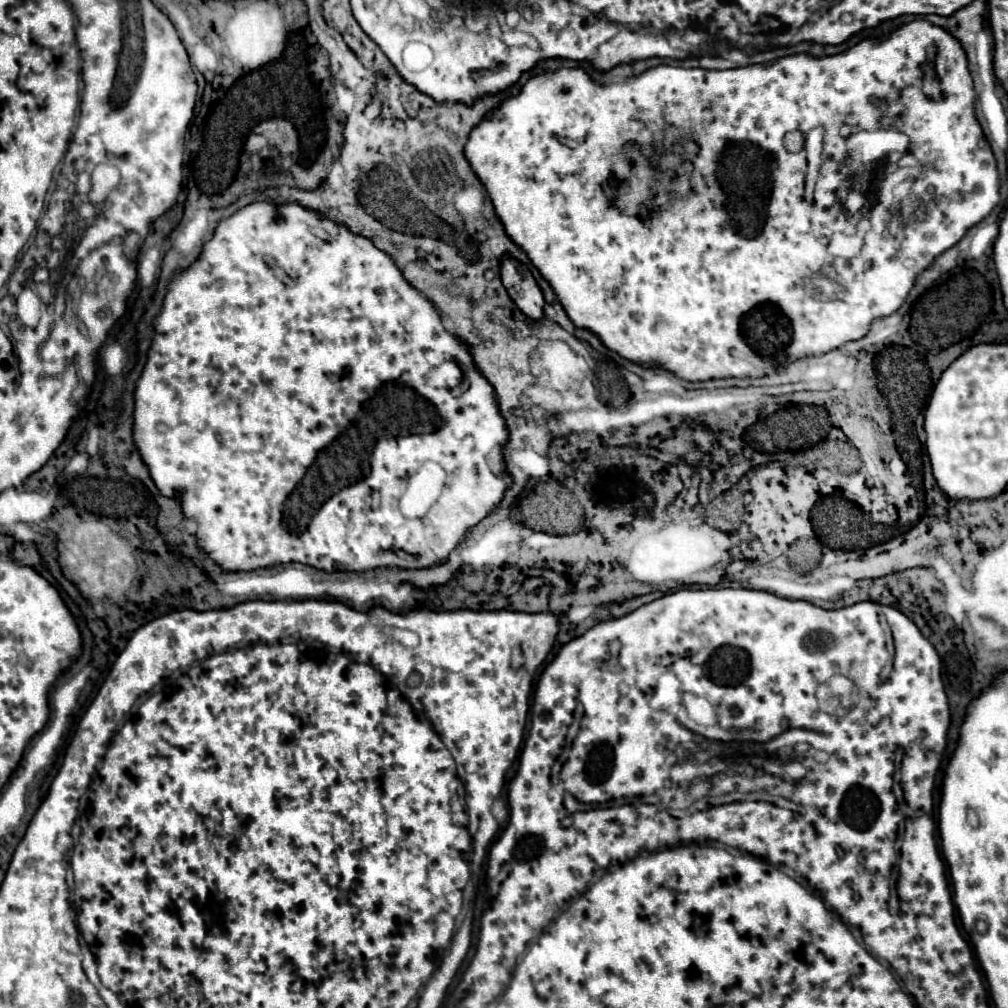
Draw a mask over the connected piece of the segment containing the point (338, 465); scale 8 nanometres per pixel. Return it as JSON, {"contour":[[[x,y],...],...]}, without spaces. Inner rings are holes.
{"contour":[[[260,200],[260,202],[252,202],[240,210],[236,210],[232,216],[224,218],[218,222],[216,230],[214,230],[214,236],[202,246],[202,252],[198,256],[198,260],[194,260],[188,268],[184,270],[176,270],[174,276],[170,278],[168,286],[166,286],[166,296],[164,296],[164,302],[162,302],[162,310],[160,314],[154,318],[152,322],[152,330],[154,330],[154,338],[152,338],[152,344],[146,352],[146,364],[144,364],[144,370],[140,374],[140,378],[136,380],[136,388],[134,388],[134,428],[132,428],[132,438],[134,438],[134,446],[142,458],[142,462],[148,466],[150,470],[150,478],[154,480],[156,488],[168,496],[168,498],[174,498],[176,490],[180,490],[180,502],[184,504],[184,518],[186,520],[192,520],[198,524],[194,536],[196,536],[196,544],[202,552],[206,552],[210,556],[210,560],[214,560],[224,572],[234,572],[234,570],[258,570],[258,568],[270,568],[270,566],[276,566],[276,564],[288,564],[288,562],[300,562],[300,564],[306,564],[306,566],[312,566],[312,568],[318,568],[318,570],[324,570],[324,572],[366,572],[366,570],[374,570],[374,568],[400,568],[400,570],[420,570],[420,568],[430,568],[430,566],[438,566],[438,564],[444,564],[448,562],[448,556],[450,552],[466,538],[468,530],[474,528],[478,522],[482,522],[486,516],[494,514],[498,504],[502,502],[508,486],[512,484],[512,478],[510,474],[506,472],[506,464],[504,464],[504,446],[510,438],[508,434],[508,426],[504,424],[504,416],[498,408],[498,396],[492,388],[492,384],[484,378],[484,374],[478,370],[478,366],[474,364],[474,358],[470,354],[470,348],[468,344],[464,344],[458,336],[450,334],[444,330],[442,326],[442,316],[436,308],[436,304],[432,300],[428,300],[420,290],[416,290],[404,276],[402,276],[402,270],[396,266],[394,258],[376,248],[374,242],[366,236],[360,236],[360,234],[354,234],[350,228],[346,228],[344,224],[340,222],[334,222],[326,216],[322,216],[320,212],[316,210],[310,210],[310,208],[304,208],[300,202],[290,202],[290,204],[274,204],[272,200]],[[354,424],[362,424],[366,426],[366,432],[360,434],[360,438],[356,438],[356,430],[354,430]],[[426,460],[432,460],[436,464],[440,464],[446,472],[448,472],[448,480],[446,480],[446,488],[442,490],[438,502],[430,508],[428,512],[428,520],[408,520],[402,516],[402,512],[398,510],[398,500],[400,500],[400,494],[406,490],[406,480],[410,476],[414,476],[420,466],[426,462]]]}

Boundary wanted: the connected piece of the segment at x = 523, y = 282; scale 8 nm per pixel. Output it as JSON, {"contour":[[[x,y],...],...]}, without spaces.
{"contour":[[[514,258],[502,260],[502,284],[508,290],[512,302],[530,318],[540,320],[544,316],[542,292],[526,266]]]}

